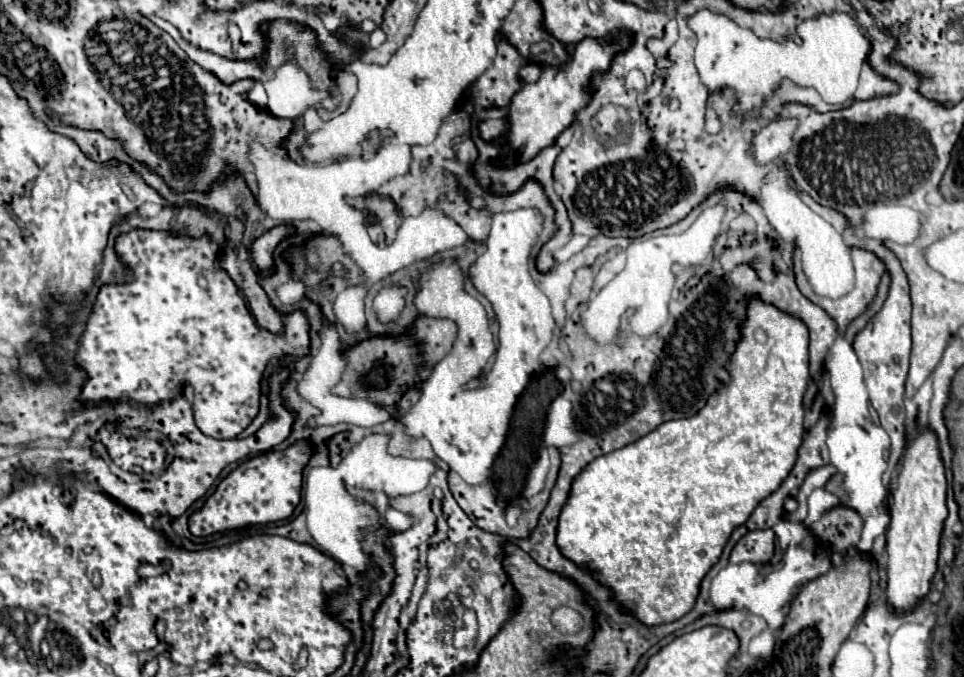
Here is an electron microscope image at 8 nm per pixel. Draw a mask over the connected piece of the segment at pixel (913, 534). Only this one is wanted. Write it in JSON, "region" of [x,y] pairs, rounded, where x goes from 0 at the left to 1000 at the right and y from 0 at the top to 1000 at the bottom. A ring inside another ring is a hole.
{"region":[[[954,632],[938,665],[932,718],[923,733],[923,777],[919,786],[919,815],[923,824],[919,886],[929,901],[944,901],[963,877],[965,857],[971,845],[973,804],[981,762],[981,700],[973,668],[973,650],[965,635]]]}

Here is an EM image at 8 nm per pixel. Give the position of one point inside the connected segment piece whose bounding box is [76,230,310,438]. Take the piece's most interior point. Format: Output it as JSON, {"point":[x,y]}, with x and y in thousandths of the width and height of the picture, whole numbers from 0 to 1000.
{"point":[150,502]}

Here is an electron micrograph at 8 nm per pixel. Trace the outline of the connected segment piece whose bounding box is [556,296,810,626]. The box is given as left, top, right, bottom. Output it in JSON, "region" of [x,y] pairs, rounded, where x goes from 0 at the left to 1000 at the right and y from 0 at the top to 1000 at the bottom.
{"region":[[[782,437],[776,449],[774,479],[770,482],[768,490],[770,490],[770,502],[766,505],[766,514],[757,532],[757,541],[755,541],[759,564],[755,570],[751,570],[749,576],[745,576],[741,585],[737,585],[732,600],[722,614],[701,620],[701,623],[699,620],[689,623],[687,629],[683,629],[678,638],[666,644],[664,650],[614,679],[595,706],[589,739],[583,747],[583,756],[579,765],[577,804],[579,804],[581,815],[585,818],[585,824],[608,839],[618,860],[633,869],[635,883],[641,889],[645,904],[654,904],[654,910],[662,910],[662,916],[666,916],[668,925],[683,925],[683,922],[699,919],[718,901],[722,880],[724,880],[726,857],[745,830],[749,809],[753,806],[759,783],[763,777],[772,774],[776,768],[776,762],[780,759],[780,753],[786,747],[786,742],[793,739],[795,733],[799,733],[811,715],[811,709],[820,700],[820,694],[826,682],[828,659],[832,656],[832,644],[834,644],[834,629],[832,629],[834,626],[834,594],[832,594],[832,588],[834,588],[838,558],[840,558],[838,555],[838,484],[830,473],[826,473],[824,467],[817,467],[815,461],[809,461],[801,449],[793,449],[786,437]]]}

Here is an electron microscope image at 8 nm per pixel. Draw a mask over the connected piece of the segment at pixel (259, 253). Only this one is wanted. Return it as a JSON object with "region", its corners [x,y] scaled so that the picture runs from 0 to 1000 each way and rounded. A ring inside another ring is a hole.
{"region":[[[286,334],[272,346],[263,360],[261,360],[261,387],[268,393],[270,405],[280,405],[284,399],[282,390],[282,369],[288,363],[288,357],[305,343],[303,334]]]}

